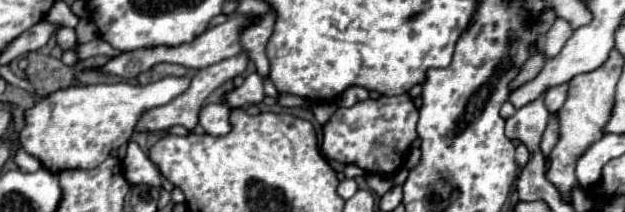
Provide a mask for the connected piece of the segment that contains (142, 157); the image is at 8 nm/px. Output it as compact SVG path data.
M129 142L127 156L123 160L123 176L129 184L149 184L149 186L159 188L160 195L165 190L162 187L159 170L153 166L153 162L149 162L147 154L135 142Z

